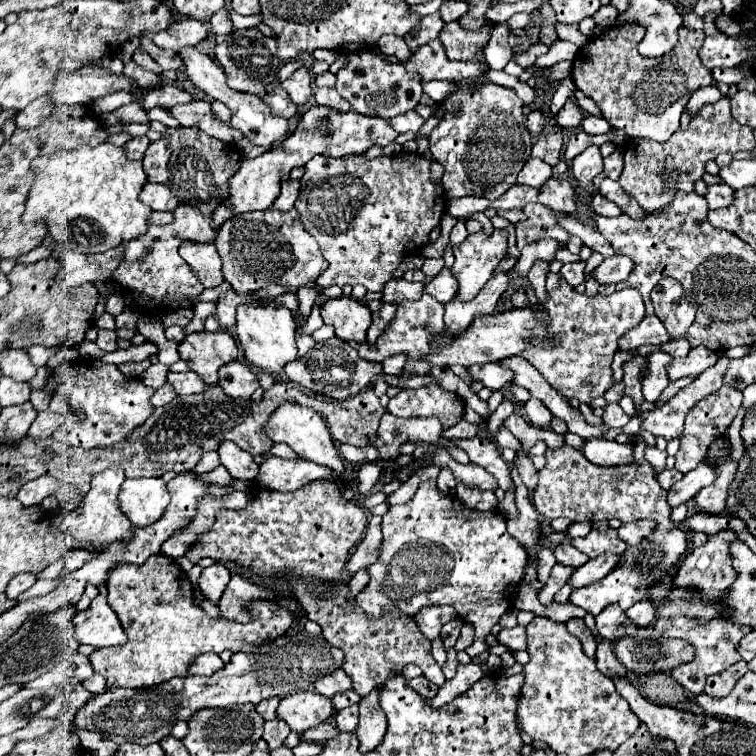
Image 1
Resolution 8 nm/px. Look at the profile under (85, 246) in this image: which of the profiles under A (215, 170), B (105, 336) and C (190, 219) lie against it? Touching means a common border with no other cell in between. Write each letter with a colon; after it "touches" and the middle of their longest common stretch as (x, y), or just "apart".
A: touches (144, 170)
B: apart
C: touches (136, 237)

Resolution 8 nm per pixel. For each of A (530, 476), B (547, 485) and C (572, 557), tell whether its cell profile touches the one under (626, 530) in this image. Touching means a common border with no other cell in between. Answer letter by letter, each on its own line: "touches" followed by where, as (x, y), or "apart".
A: apart
B: touches (642, 518)
C: apart

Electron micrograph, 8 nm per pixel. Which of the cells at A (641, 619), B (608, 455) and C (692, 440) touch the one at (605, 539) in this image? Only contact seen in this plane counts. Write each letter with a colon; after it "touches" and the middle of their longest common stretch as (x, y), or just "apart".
A: apart
B: apart
C: apart

